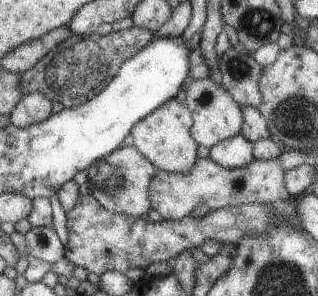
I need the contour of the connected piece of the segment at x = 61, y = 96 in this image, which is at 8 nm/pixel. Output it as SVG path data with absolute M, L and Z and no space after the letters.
M137 26L111 32L103 37L95 33L75 34L41 58L33 69L20 74L20 94L25 97L38 91L48 100L60 102L67 109L80 108L81 104L96 100L98 94L117 76L125 62L152 43L153 38L154 34L147 28Z

